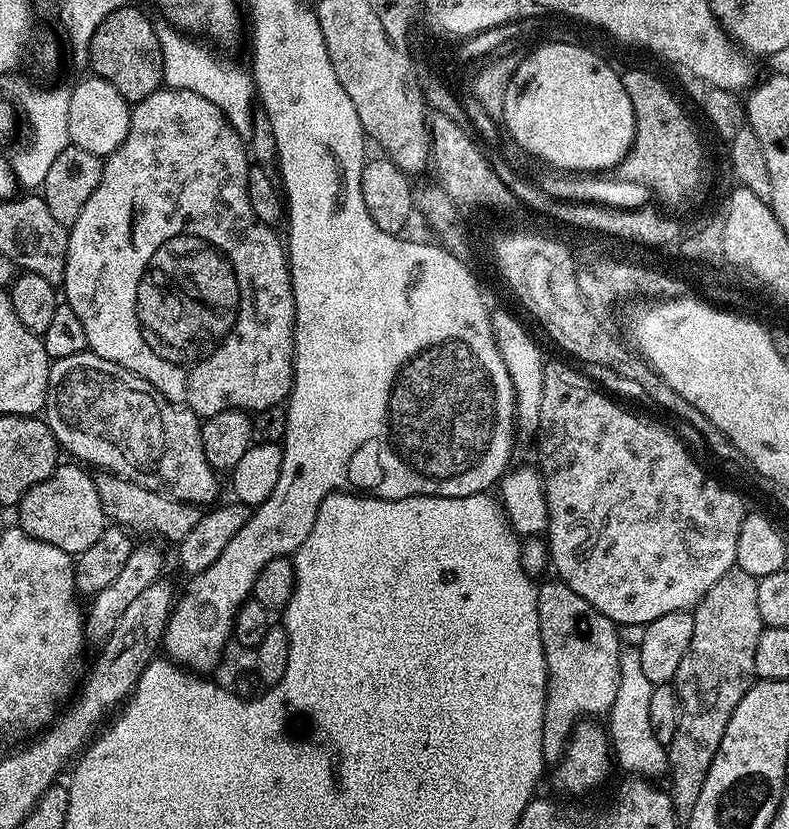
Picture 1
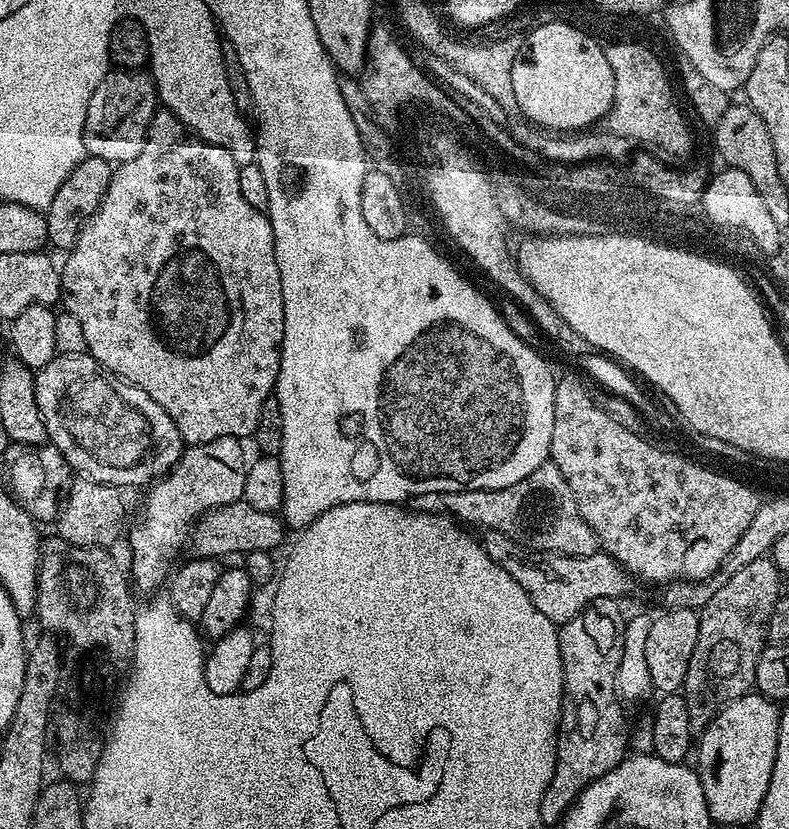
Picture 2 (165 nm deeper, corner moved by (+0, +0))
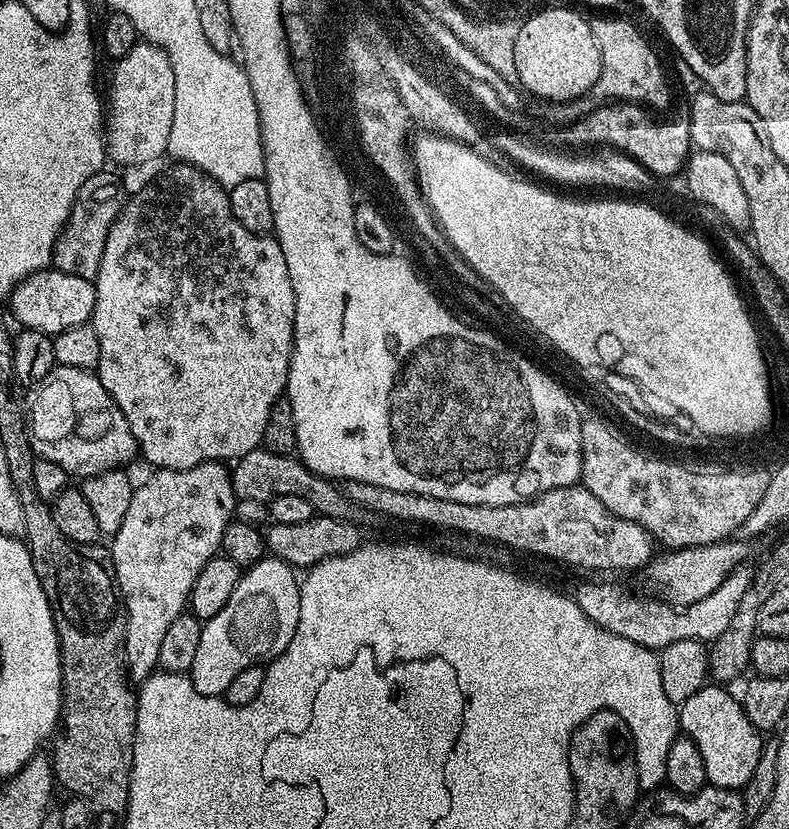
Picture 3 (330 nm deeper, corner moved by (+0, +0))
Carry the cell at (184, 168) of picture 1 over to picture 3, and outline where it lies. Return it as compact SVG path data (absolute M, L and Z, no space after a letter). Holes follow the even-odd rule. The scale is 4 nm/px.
M183 162L177 163L176 168L172 168L160 180L160 188L148 188L145 192L140 192L136 197L129 199L125 203L124 208L120 211L120 217L114 222L114 226L110 230L110 234L106 238L106 250L102 254L102 266L98 270L94 281L96 286L96 298L94 310L92 311L91 325L94 334L98 334L98 346L100 347L100 362L98 365L98 375L104 389L111 394L114 402L122 410L122 414L126 418L126 422L130 422L130 430L136 439L136 446L141 457L145 456L153 465L153 469L173 468L174 470L186 470L193 468L199 464L205 464L207 460L215 460L217 462L232 462L241 456L250 454L250 450L261 447L264 442L264 431L266 430L266 422L270 418L270 410L274 406L274 402L281 399L285 395L288 387L288 367L292 361L292 338L294 335L294 314L296 313L296 299L294 298L294 290L292 283L288 277L288 267L286 266L286 258L282 254L282 246L275 235L261 234L252 232L246 226L242 226L242 222L238 222L238 218L232 213L232 203L226 191L213 176L208 176L201 168L196 168L192 164Z

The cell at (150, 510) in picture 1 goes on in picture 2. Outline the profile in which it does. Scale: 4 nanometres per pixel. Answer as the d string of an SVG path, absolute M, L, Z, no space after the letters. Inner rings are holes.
M236 500L232 504L221 504L218 508L211 508L194 524L194 544L196 540L197 557L223 558L222 556L236 556L250 552L272 552L284 540L286 525L277 513L266 510L254 510L243 500Z

